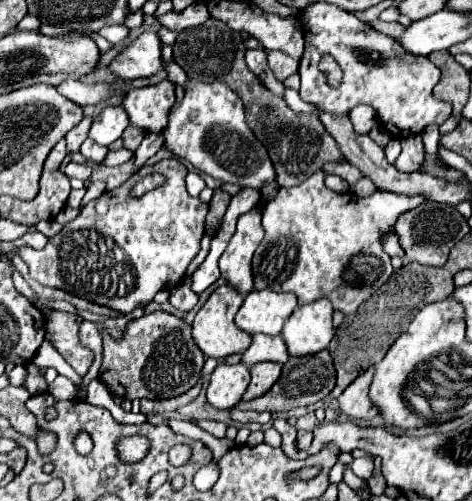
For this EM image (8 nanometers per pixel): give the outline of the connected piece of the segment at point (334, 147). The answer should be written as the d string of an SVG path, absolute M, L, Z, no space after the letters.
M210 17L198 27L184 29L174 45L176 63L186 71L190 79L200 79L204 83L214 83L214 79L222 81L244 101L246 123L268 149L280 187L292 187L296 183L302 183L312 173L322 171L326 163L344 161L338 143L318 119L308 119L308 115L298 117L282 97L260 87L258 77L248 69L244 61L244 53L246 47L242 43L240 33L232 31L226 23L220 23L214 17Z

